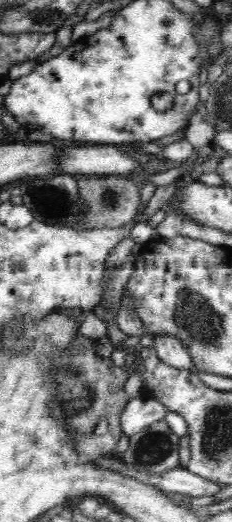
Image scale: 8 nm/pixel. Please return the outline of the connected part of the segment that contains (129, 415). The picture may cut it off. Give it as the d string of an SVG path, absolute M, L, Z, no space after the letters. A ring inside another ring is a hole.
M146 396L132 398L123 409L120 418L120 427L128 438L137 434L142 428L154 422L164 420L169 409L157 402L157 399L149 399Z

